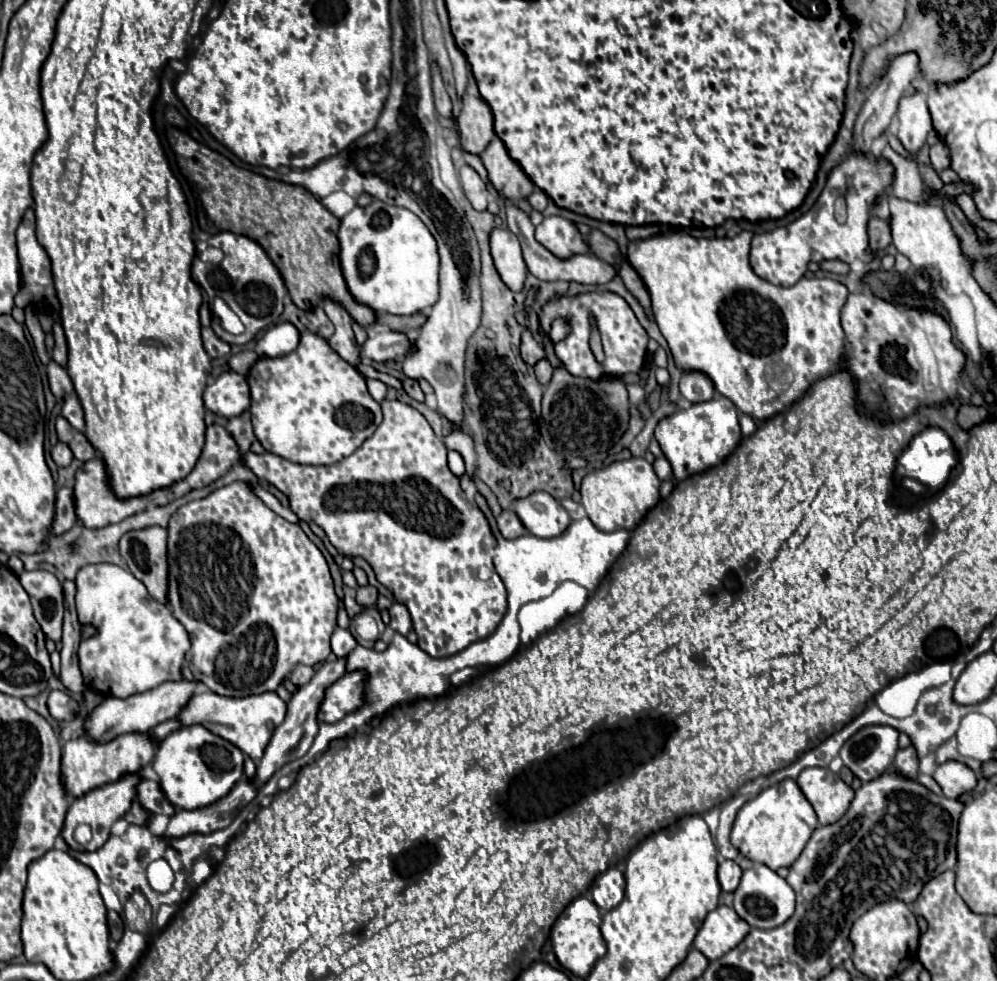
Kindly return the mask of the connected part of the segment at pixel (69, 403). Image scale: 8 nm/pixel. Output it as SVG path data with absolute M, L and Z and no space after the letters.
M71 396L71 398L67 398L67 400L65 400L61 414L67 418L67 422L69 422L75 430L79 430L79 432L83 432L83 430L85 430L83 408L81 408L81 404L79 404L77 396Z

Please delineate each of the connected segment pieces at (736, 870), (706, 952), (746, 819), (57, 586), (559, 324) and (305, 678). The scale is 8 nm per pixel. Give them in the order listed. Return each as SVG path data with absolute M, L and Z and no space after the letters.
M721 860L717 878L719 878L719 886L723 892L735 892L741 880L741 868L733 860Z
M717 906L707 914L693 940L693 948L697 948L707 960L717 960L735 948L749 934L749 930L751 926L741 920L733 908Z
M783 780L743 804L731 830L731 844L751 862L761 862L771 870L777 870L781 866L789 868L803 852L817 824L817 814L799 790L797 782Z
M45 570L23 572L19 576L21 586L31 598L35 620L41 630L53 642L61 640L61 622L63 622L63 588L61 582Z
M555 320L553 322L553 328L551 328L551 340L553 342L559 342L559 340L563 340L565 336L569 334L569 324L567 324L567 320Z
M297 666L291 674L291 682L297 686L303 686L313 678L313 674L315 674L315 670L311 666Z

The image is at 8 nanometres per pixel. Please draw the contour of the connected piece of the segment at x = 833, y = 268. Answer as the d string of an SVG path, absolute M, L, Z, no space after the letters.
M825 260L819 266L825 272L835 272L835 274L847 274L849 272L849 266L845 262L841 262L841 260Z

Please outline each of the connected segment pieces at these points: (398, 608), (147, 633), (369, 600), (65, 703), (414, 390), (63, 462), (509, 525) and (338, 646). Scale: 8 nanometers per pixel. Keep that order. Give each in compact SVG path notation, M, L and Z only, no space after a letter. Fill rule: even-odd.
M393 602L393 606L389 608L389 614L391 614L391 622L389 626L397 632L401 632L403 636L407 636L407 632L413 628L413 622L411 622L411 616L409 616L409 610L405 608L405 604L401 602Z
M89 564L75 578L77 614L81 624L97 626L97 636L79 646L79 668L85 686L115 698L127 698L151 690L165 680L181 680L181 666L189 650L189 636L183 624L157 602L143 582L129 570L115 564ZM135 584L135 586L133 586Z
M359 586L357 588L357 602L363 604L363 606L375 604L377 602L377 596L379 596L379 592L377 592L375 586Z
M51 690L47 698L47 708L49 708L51 718L55 720L73 720L75 710L79 710L79 704L73 698L69 698L65 692Z
M403 380L403 390L405 390L411 398L415 398L415 400L419 400L419 402L425 400L425 394L423 394L423 390L419 388L419 384L417 384L415 380Z
M57 442L57 444L53 446L53 450L51 450L51 458L53 458L53 462L55 462L59 468L63 468L63 466L69 466L69 464L71 464L73 452L71 452L63 442Z
M511 508L503 510L497 516L497 526L499 526L499 532L503 534L503 538L517 538L517 536L527 534L527 530L523 528L521 520L517 518L517 514Z
M339 626L333 630L333 636L331 636L331 650L333 650L333 654L335 654L337 658L347 656L355 646L357 646L357 640L351 636L349 630L339 628Z

